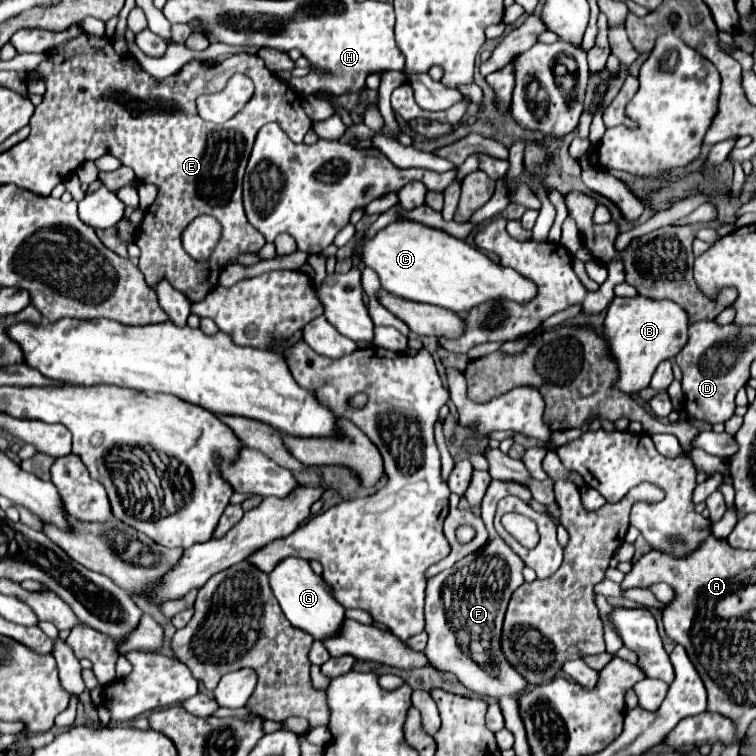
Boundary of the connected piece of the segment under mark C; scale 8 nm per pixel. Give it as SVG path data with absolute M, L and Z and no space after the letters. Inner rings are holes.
M392 222L372 240L360 240L356 250L362 252L362 262L376 270L382 288L398 298L428 302L452 312L470 312L488 300L506 298L516 304L526 304L536 298L536 286L532 280L522 278L516 270L490 260L464 240L420 222Z

